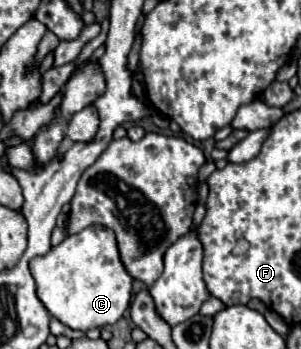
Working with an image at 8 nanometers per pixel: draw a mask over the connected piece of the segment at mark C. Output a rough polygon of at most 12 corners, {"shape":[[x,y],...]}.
{"shape":[[87,227],[31,275],[51,317],[75,331],[113,325],[131,275],[113,231]]}

